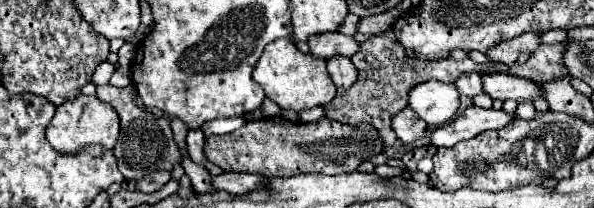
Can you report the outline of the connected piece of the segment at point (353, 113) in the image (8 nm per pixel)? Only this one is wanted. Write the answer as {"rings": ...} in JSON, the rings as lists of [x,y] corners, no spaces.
{"rings":[[[378,34],[370,36],[368,40],[360,42],[360,50],[352,56],[352,62],[358,70],[358,80],[346,90],[338,90],[336,98],[330,104],[324,104],[326,118],[338,120],[342,124],[374,124],[378,128],[378,136],[382,136],[384,146],[394,146],[398,140],[390,128],[390,116],[398,114],[402,108],[408,106],[408,92],[420,82],[426,80],[440,80],[440,82],[454,82],[460,74],[478,72],[484,74],[484,68],[478,66],[468,58],[466,52],[454,50],[446,60],[422,62],[406,56],[406,50],[396,42],[392,34]]]}

